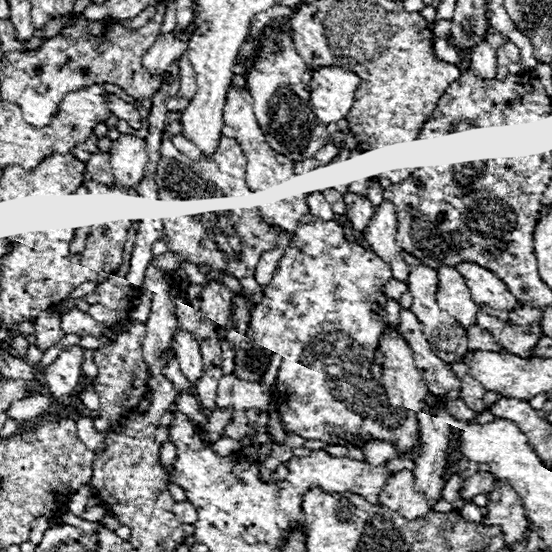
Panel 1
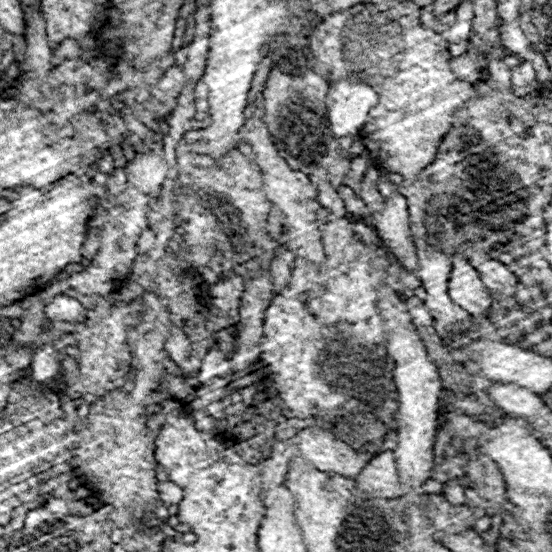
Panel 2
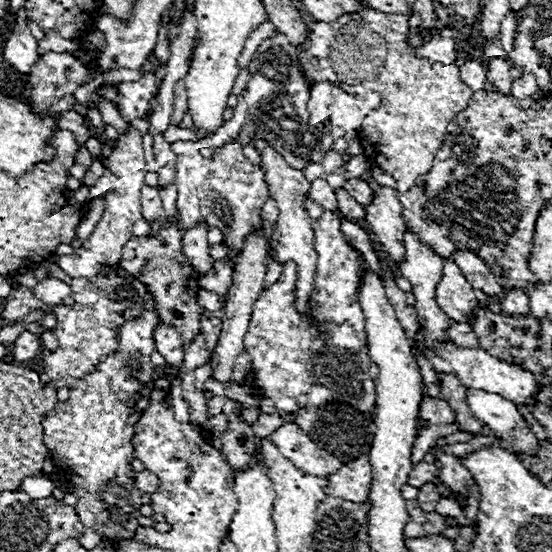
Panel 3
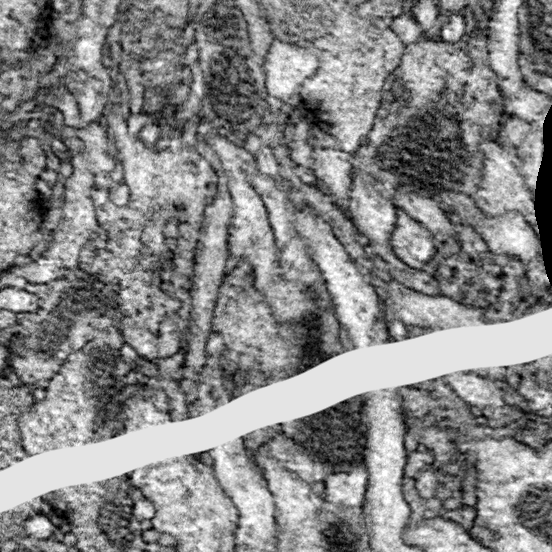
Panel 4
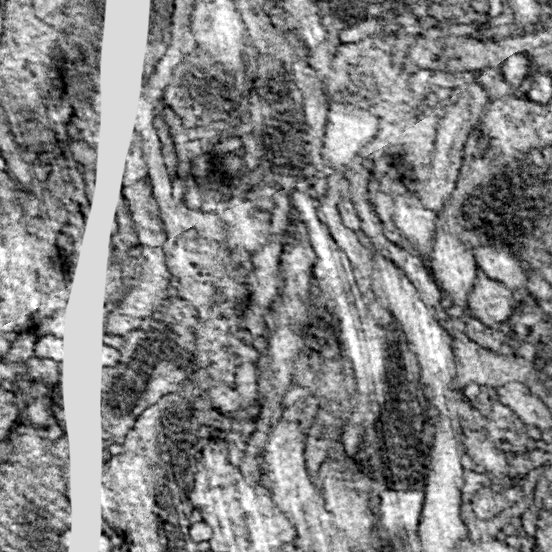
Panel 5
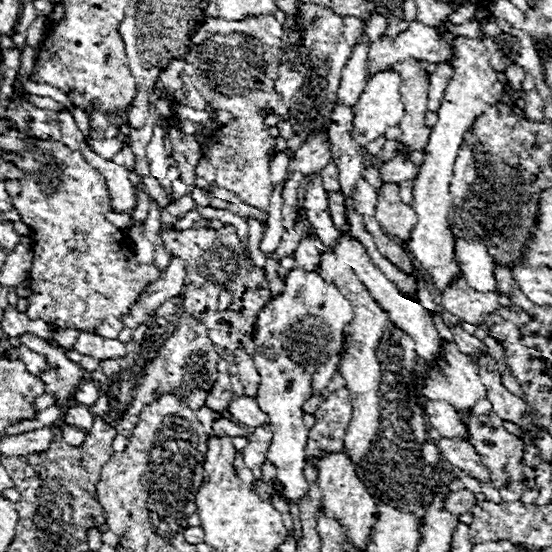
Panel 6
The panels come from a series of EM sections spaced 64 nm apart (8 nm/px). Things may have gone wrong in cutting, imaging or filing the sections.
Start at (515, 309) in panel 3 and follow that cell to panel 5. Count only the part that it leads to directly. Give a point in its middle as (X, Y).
(541, 291)

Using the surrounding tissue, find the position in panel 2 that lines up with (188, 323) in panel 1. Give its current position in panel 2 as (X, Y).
(172, 305)

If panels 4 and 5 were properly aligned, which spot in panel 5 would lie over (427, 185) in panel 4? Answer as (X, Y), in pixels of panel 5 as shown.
(508, 244)

